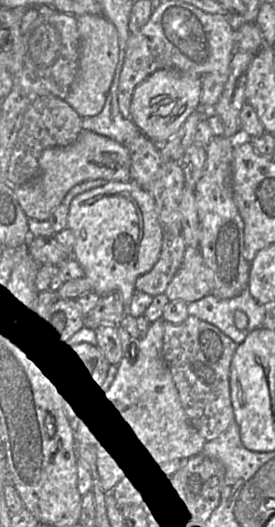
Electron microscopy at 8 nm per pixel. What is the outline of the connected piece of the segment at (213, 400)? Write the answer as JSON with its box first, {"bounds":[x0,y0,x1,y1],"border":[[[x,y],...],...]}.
{"bounds":[163,315,238,440],"border":[[[189,315],[181,324],[164,321],[163,358],[190,424],[206,440],[217,438],[234,419],[230,365],[238,345],[216,326]]]}

